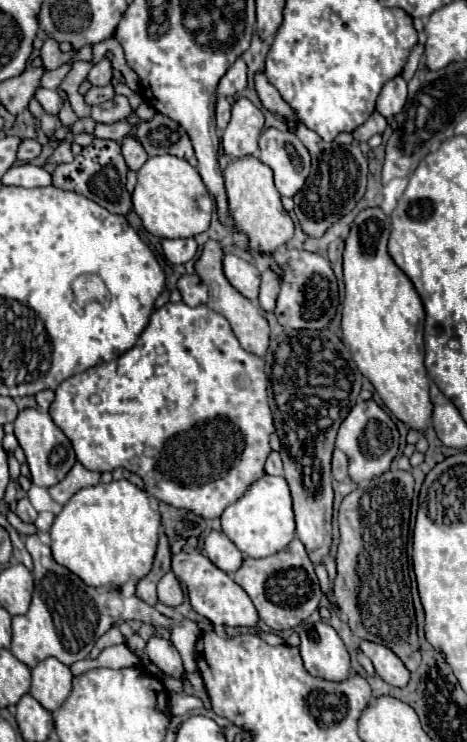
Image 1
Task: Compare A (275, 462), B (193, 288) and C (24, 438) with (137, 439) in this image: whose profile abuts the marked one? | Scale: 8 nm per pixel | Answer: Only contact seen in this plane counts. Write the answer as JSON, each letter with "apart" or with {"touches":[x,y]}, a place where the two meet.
{"A":{"touches":[266,460]},"B":{"touches":[192,306]},"C":{"touches":[63,434]}}

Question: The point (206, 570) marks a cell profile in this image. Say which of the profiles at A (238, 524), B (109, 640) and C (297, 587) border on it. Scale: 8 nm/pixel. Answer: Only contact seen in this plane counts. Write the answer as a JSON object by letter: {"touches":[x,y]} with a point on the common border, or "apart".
{"A":"apart","B":"apart","C":{"touches":[245,593]}}

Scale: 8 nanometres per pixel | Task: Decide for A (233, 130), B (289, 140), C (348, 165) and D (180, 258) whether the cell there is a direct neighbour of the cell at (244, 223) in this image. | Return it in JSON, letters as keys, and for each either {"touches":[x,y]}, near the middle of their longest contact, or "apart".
{"A":{"touches":[244,158]},"B":{"touches":[272,174]},"C":{"touches":[294,219]},"D":"apart"}

